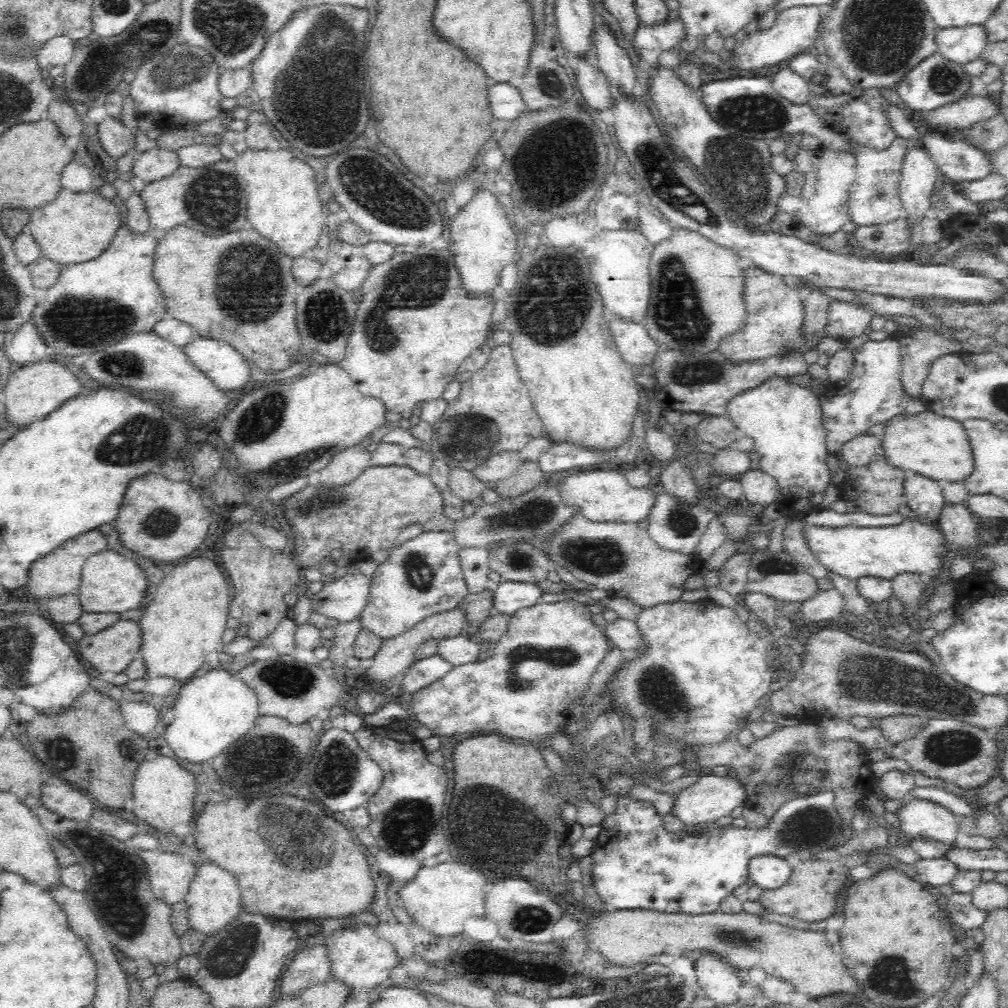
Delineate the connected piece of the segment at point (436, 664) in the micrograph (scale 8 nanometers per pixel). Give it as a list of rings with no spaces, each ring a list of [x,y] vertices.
[[[438,654],[419,662],[413,662],[404,670],[404,678],[400,688],[413,695],[418,690],[422,690],[442,678],[452,668],[453,665],[443,660]]]

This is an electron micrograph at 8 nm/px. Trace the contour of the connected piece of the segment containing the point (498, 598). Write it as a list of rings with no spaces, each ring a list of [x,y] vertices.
[[[500,582],[496,585],[494,613],[508,616],[516,614],[524,608],[532,608],[541,602],[544,592],[538,583]]]

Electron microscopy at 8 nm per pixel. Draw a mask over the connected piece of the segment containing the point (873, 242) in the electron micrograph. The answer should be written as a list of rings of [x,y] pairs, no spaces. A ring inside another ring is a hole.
[[[902,216],[890,222],[858,226],[854,236],[862,248],[879,258],[893,258],[908,250],[908,246],[912,244]]]

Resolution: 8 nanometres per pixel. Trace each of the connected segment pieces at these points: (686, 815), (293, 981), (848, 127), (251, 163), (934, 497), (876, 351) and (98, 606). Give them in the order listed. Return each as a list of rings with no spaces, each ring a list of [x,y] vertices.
[[[711,771],[704,772],[698,776],[698,780],[692,786],[684,789],[676,798],[676,804],[672,814],[676,814],[688,827],[698,823],[711,823],[722,816],[732,814],[735,808],[744,807],[747,804],[748,793],[746,785],[738,774],[736,776],[718,776]]]
[[[324,943],[306,944],[301,952],[293,956],[290,965],[283,970],[280,990],[283,995],[330,976],[331,964]]]
[[[854,86],[851,92],[843,95],[812,93],[809,97],[806,105],[814,111],[814,115],[818,116],[823,127],[842,135],[851,142],[876,152],[884,152],[894,144],[896,138],[899,138],[890,118],[890,106],[896,104],[889,98],[885,98],[879,89]]]
[[[247,148],[234,159],[236,183],[248,200],[248,220],[252,226],[278,242],[294,256],[308,255],[326,230],[316,169],[294,156],[290,148]]]
[[[915,474],[908,476],[903,485],[906,502],[913,510],[914,517],[937,522],[945,506],[944,489],[938,481]]]
[[[890,336],[882,340],[866,339],[866,342],[850,353],[854,363],[850,374],[840,384],[840,388],[830,390],[828,398],[820,398],[823,425],[827,430],[826,444],[833,454],[846,441],[852,440],[874,424],[926,409],[924,405],[907,400],[903,395],[899,382],[899,342],[896,338]]]
[[[104,550],[89,557],[82,568],[81,586],[76,592],[84,612],[126,612],[142,606],[149,581],[145,570],[118,552]]]

